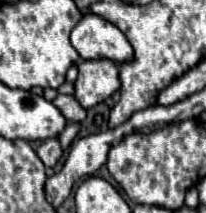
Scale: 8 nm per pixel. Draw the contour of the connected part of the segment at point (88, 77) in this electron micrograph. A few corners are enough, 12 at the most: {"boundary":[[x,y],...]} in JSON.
{"boundary":[[112,59],[78,65],[76,99],[90,109],[120,89]]}

